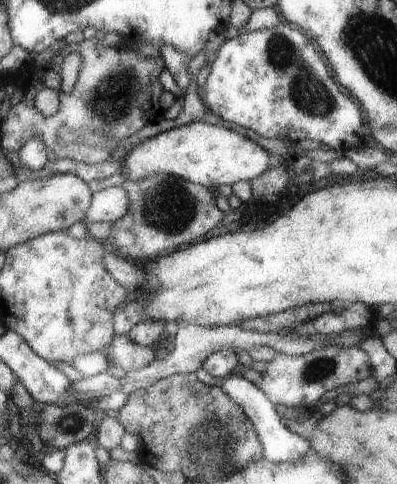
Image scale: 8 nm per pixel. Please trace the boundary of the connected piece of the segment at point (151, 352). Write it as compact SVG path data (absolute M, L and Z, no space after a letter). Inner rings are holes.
M169 333L161 335L161 339L153 346L140 346L131 341L127 334L116 335L107 351L111 354L110 363L114 363L128 372L144 368L155 359L159 359L159 356L168 349L169 343Z

